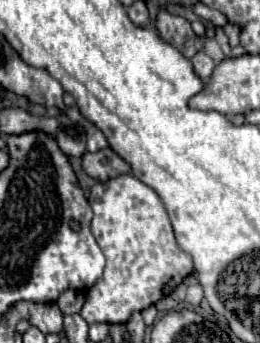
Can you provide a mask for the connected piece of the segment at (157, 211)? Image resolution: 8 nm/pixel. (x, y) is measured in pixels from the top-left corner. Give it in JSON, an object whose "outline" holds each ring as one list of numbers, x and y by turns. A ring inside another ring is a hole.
{"outline":[[124,174,104,184,98,182,92,186,88,200,94,210,92,234,102,242,106,268,102,280,86,292,86,302,80,314,90,324,124,324,134,312,140,312,172,294,174,288,192,272,192,258,178,248,166,208,158,194,136,176]]}

